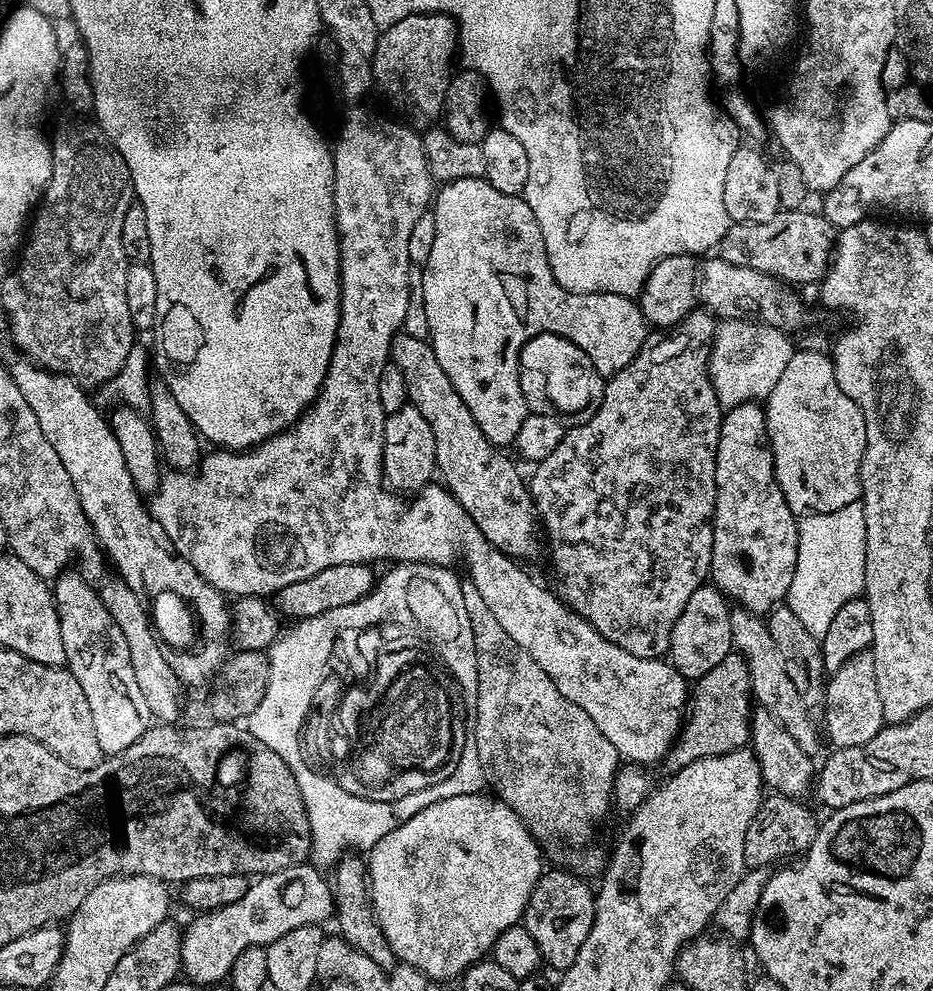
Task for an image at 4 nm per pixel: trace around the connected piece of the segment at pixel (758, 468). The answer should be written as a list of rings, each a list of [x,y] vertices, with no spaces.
[[[759,403],[739,404],[727,409],[720,427],[718,450],[716,451],[716,505],[712,515],[712,570],[711,583],[715,584],[733,605],[745,608],[757,614],[767,614],[787,597],[790,582],[794,582],[794,566],[798,558],[798,516],[790,510],[786,498],[776,481],[776,471],[772,465],[772,448],[768,444],[768,427],[763,407]]]

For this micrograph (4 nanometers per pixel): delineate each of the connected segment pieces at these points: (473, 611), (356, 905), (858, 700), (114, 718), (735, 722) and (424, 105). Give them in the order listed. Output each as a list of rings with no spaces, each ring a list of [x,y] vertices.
[[[467,578],[460,585],[478,654],[476,725],[470,739],[478,742],[485,785],[520,815],[549,857],[561,856],[565,869],[584,878],[595,877],[605,867],[606,852],[584,847],[591,842],[596,823],[607,814],[608,804],[610,808],[622,758],[594,726],[590,714],[563,696],[546,670],[502,630],[498,618],[482,602],[478,586]]]
[[[345,854],[335,863],[332,873],[334,874],[330,876],[330,880],[334,885],[334,921],[336,920],[337,926],[340,927],[338,929],[340,939],[354,946],[354,950],[358,950],[359,953],[366,954],[366,958],[378,962],[378,966],[382,966],[384,972],[391,972],[398,961],[396,955],[392,953],[390,942],[386,942],[386,934],[382,934],[376,921],[365,857],[360,854]]]
[[[862,651],[849,658],[840,669],[831,673],[824,689],[823,735],[833,749],[849,748],[870,742],[874,734],[885,727],[882,698],[878,698],[878,682],[874,678],[874,658],[871,651]]]
[[[65,571],[55,577],[54,595],[56,609],[62,626],[62,650],[66,650],[66,668],[78,678],[78,686],[86,694],[86,702],[90,702],[90,714],[94,714],[94,734],[98,734],[98,746],[102,746],[105,757],[117,756],[125,752],[153,723],[154,717],[150,706],[146,706],[146,697],[138,687],[134,675],[134,666],[130,666],[130,650],[126,646],[126,637],[118,630],[118,622],[110,618],[110,610],[102,602],[99,591],[91,588],[78,573]]]
[[[730,654],[725,660],[718,662],[718,666],[710,670],[710,674],[702,674],[702,678],[695,681],[680,734],[666,757],[669,769],[690,766],[690,762],[698,762],[698,758],[730,754],[745,747],[750,740],[750,717],[753,711],[748,663],[743,655]]]
[[[419,12],[381,31],[372,59],[372,79],[384,87],[385,98],[401,108],[417,129],[427,130],[441,119],[448,83],[454,75],[452,59],[457,56],[456,21],[441,12]]]

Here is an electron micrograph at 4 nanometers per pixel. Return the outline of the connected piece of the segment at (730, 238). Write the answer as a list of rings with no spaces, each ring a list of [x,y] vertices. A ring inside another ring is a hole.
[[[781,210],[770,222],[757,224],[729,223],[718,245],[719,259],[734,262],[734,266],[750,266],[750,270],[768,272],[789,285],[812,284],[823,277],[830,260],[830,245],[834,229],[819,211]]]

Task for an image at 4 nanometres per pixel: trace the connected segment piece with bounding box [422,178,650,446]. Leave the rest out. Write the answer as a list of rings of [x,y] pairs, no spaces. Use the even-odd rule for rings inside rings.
[[[462,178],[461,180],[449,180],[443,185],[444,188],[435,193],[434,196],[434,246],[431,247],[430,256],[422,265],[424,273],[422,274],[423,293],[425,294],[425,306],[426,317],[429,319],[429,334],[427,339],[430,341],[435,356],[438,358],[439,364],[442,366],[442,370],[446,370],[446,378],[450,378],[450,382],[454,386],[454,390],[458,390],[458,394],[462,394],[462,402],[466,402],[466,406],[470,406],[470,414],[474,414],[474,422],[478,422],[478,426],[482,426],[482,434],[486,434],[486,438],[491,444],[497,446],[505,446],[504,444],[511,445],[516,439],[518,430],[522,426],[522,422],[530,414],[528,407],[528,401],[524,399],[524,384],[522,383],[522,373],[520,370],[520,355],[522,350],[526,346],[526,342],[530,342],[530,338],[534,338],[538,334],[543,332],[552,332],[556,336],[566,338],[570,342],[574,342],[574,346],[578,346],[587,356],[590,358],[590,362],[594,366],[594,370],[598,370],[600,375],[607,378],[613,376],[618,370],[622,370],[626,365],[634,359],[638,354],[638,350],[642,346],[642,342],[648,336],[650,331],[650,325],[647,320],[644,319],[642,310],[639,303],[631,296],[619,296],[618,294],[610,294],[609,292],[567,292],[563,286],[554,278],[554,274],[550,270],[550,262],[548,261],[548,255],[544,253],[544,239],[542,238],[542,230],[538,226],[538,218],[534,218],[534,210],[530,210],[530,206],[525,202],[523,195],[511,196],[510,194],[502,194],[502,190],[494,190],[494,186],[490,186],[488,181],[483,178]]]

